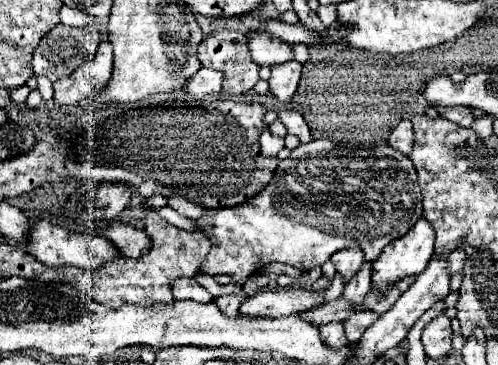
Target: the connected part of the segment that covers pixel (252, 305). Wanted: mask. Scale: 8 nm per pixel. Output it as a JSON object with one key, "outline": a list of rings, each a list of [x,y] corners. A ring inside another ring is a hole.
{"outline":[[[295,286],[277,292],[267,290],[245,298],[241,302],[239,312],[245,312],[245,316],[269,316],[269,318],[301,314],[323,304],[323,294],[325,292],[315,292],[315,290],[295,288]]]}

